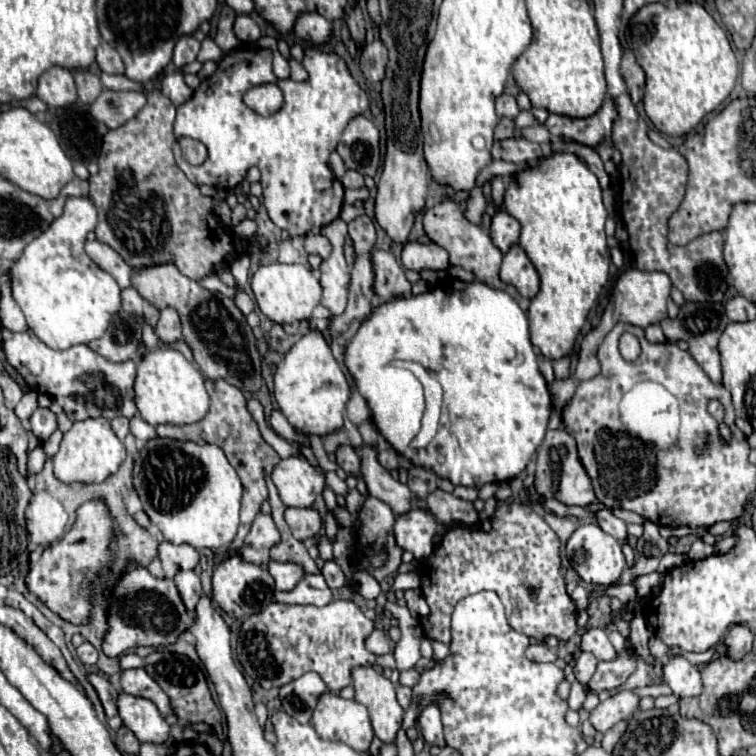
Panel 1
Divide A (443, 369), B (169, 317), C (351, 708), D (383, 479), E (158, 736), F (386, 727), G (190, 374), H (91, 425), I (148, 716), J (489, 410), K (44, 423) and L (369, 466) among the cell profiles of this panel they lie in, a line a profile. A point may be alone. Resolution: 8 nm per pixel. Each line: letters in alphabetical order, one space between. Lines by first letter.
A J
B
C
D L
E I
F
G
H
K

